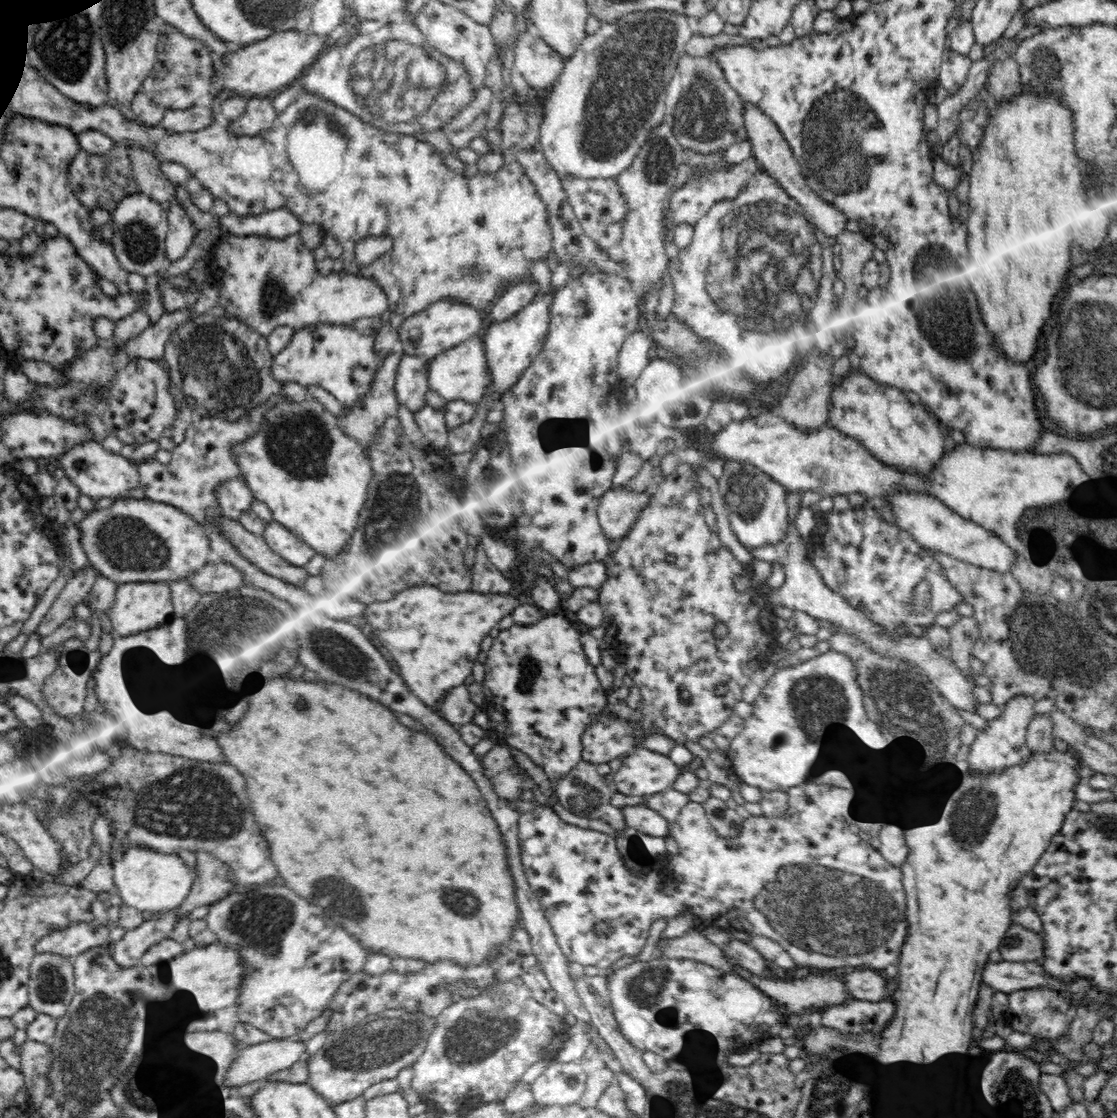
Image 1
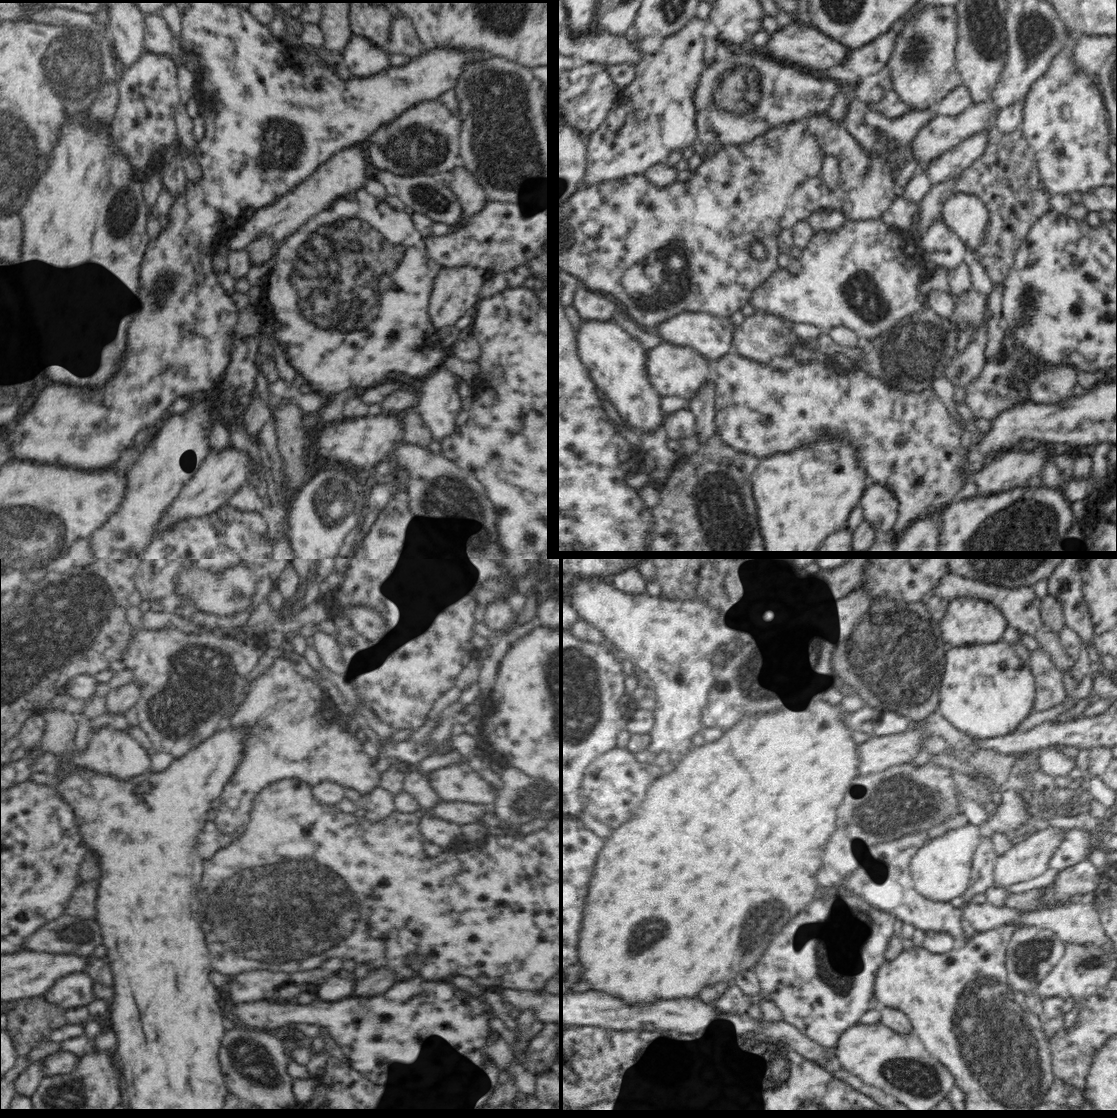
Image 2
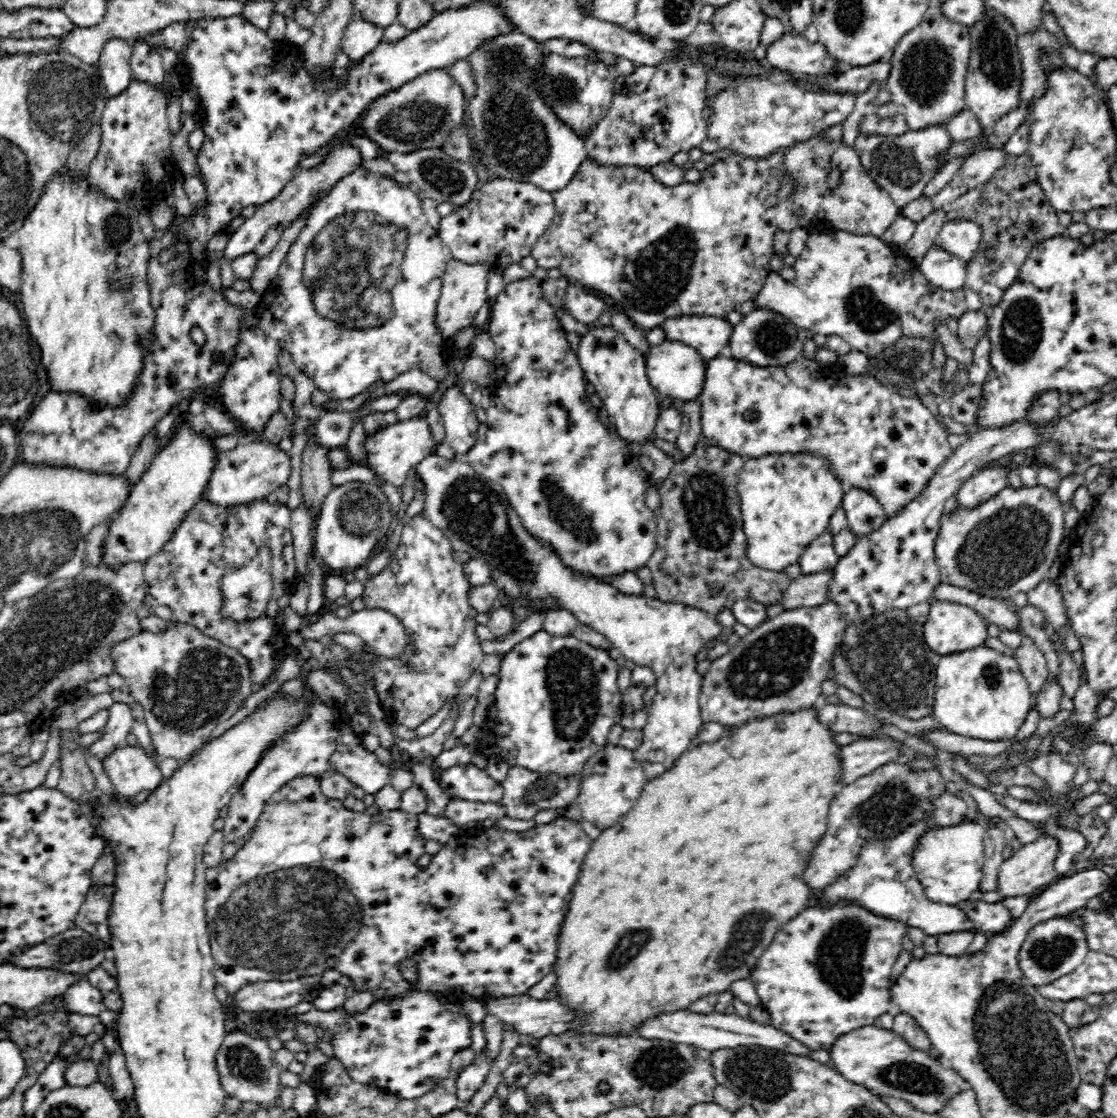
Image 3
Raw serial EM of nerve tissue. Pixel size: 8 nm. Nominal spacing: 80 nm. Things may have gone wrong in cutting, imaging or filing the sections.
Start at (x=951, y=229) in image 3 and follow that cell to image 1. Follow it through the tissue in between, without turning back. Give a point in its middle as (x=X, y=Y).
(x=141, y=248)

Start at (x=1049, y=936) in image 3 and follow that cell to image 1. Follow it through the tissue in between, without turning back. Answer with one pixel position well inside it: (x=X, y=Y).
(x=50, y=979)

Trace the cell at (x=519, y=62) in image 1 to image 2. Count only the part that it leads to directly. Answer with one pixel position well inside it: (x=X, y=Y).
(x=584, y=96)

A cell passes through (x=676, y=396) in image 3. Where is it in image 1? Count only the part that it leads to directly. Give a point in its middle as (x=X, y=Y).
(x=459, y=373)

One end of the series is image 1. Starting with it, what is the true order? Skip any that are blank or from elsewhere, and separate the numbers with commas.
1, 2, 3

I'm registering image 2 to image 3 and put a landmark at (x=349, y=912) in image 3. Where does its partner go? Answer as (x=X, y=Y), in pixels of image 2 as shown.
(x=347, y=907)

